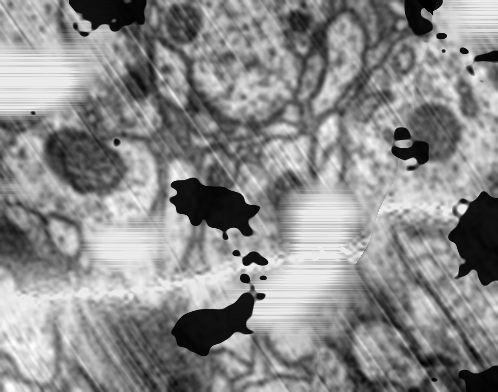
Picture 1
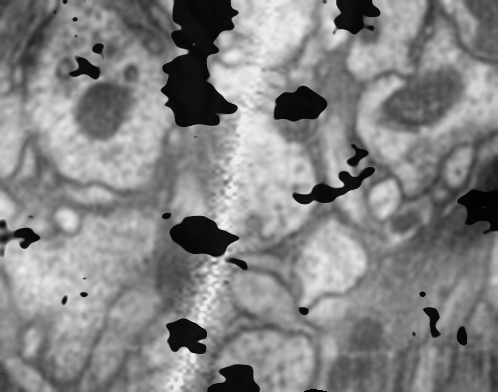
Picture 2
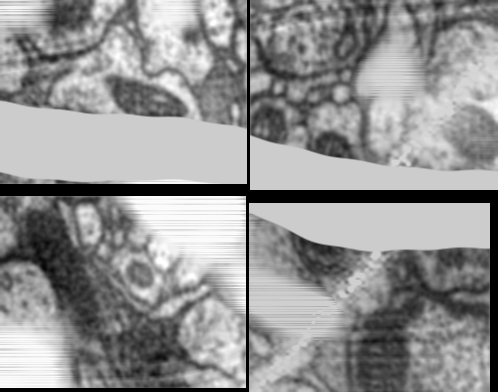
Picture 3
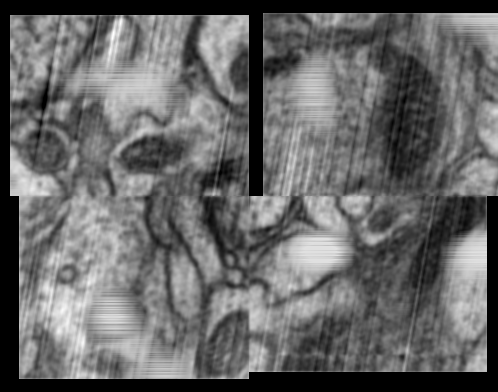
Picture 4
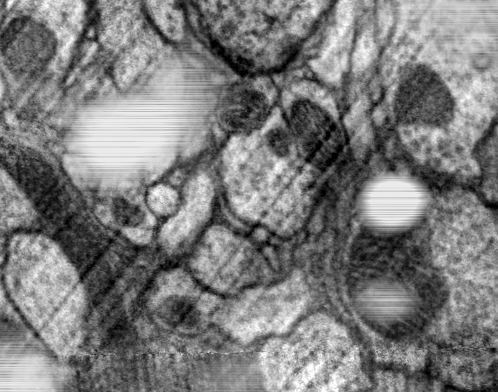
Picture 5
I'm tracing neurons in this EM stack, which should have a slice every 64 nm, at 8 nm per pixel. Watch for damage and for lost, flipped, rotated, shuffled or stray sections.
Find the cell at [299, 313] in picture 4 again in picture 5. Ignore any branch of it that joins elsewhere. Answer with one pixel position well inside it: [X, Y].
[175, 302]

